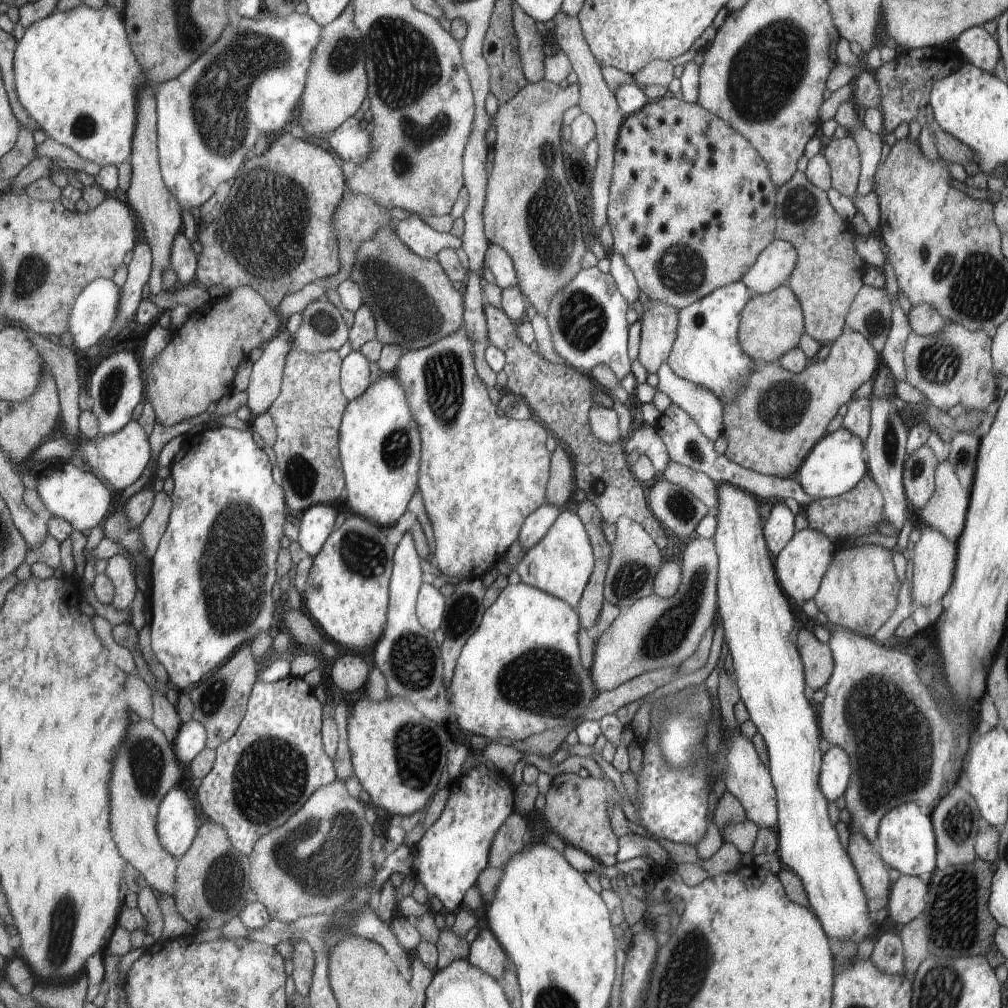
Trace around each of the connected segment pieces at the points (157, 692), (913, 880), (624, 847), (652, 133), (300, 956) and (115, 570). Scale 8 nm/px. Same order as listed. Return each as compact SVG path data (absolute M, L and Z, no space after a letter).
M151 624L145 625L140 630L139 636L145 660L150 664L154 675L158 678L156 684L151 687L154 692L154 715L152 721L168 735L168 739L173 743L180 733L183 722L179 716L178 708L173 706L169 702L169 698L167 698L166 692L171 686L170 674L153 650Z
M899 875L893 883L889 897L887 916L893 922L905 924L913 920L925 908L928 885L913 875Z
M632 833L624 834L619 838L621 838L621 850L617 850L615 854L615 862L623 862L644 855L652 858L656 867L661 869L669 858L666 850L660 847L656 840Z
M664 96L656 100L649 100L646 105L643 105L643 108L625 116L619 127L606 204L606 222L613 237L611 249L615 249L621 254L625 264L631 269L639 290L644 292L647 298L651 301L663 301L679 310L691 305L692 302L699 301L701 297L705 297L723 285L740 281L741 277L756 262L758 255L775 240L773 231L776 218L774 215L775 198L773 196L775 196L773 180L770 178L766 162L758 154L752 143L742 134L733 130L723 119L717 118L717 115L711 114L711 111L705 110L696 102L688 103L678 96Z
M307 941L291 943L293 947L291 978L294 980L296 996L305 997L309 992L314 967L314 951Z
M124 554L115 555L108 560L105 573L112 578L116 588L114 605L121 611L125 610L131 606L137 590L140 590L137 584L134 562Z

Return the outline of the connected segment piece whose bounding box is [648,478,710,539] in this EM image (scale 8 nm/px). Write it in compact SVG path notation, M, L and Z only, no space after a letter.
M659 478L649 488L648 499L653 514L667 529L675 531L676 535L673 536L678 539L691 534L710 510L685 487L674 485L663 478Z

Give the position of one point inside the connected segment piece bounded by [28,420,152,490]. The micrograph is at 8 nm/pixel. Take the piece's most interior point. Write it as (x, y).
(121, 457)

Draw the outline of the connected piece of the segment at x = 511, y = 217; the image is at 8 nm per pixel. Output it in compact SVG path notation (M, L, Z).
M541 79L525 86L513 96L511 101L498 105L497 112L490 118L495 126L496 137L490 147L489 160L493 168L487 175L486 195L482 208L484 235L489 244L500 246L511 258L516 274L516 284L528 304L531 304L539 316L545 316L550 301L559 293L579 270L579 260L585 252L579 212L574 192L565 180L561 146L559 146L559 128L561 114L578 104L580 87L578 83L561 89L559 85Z

